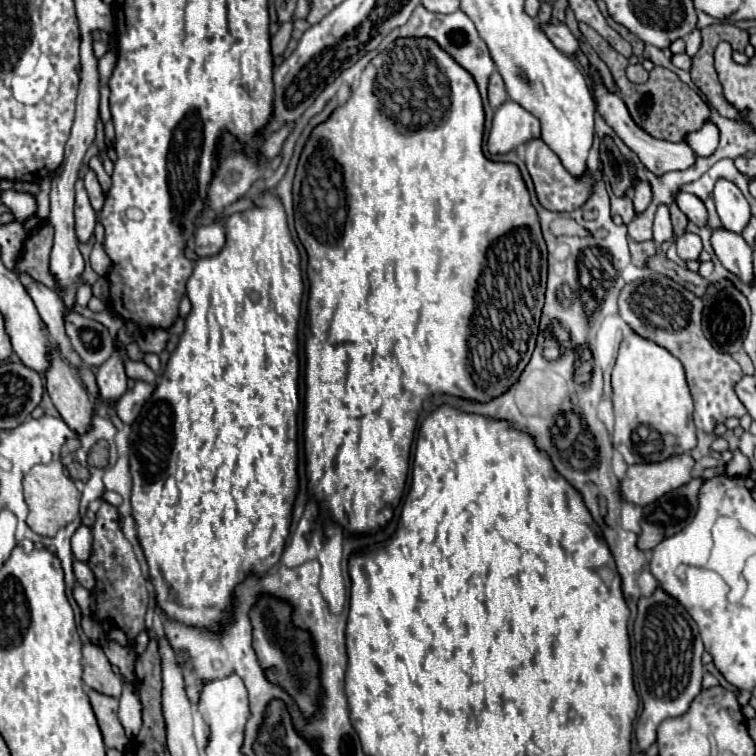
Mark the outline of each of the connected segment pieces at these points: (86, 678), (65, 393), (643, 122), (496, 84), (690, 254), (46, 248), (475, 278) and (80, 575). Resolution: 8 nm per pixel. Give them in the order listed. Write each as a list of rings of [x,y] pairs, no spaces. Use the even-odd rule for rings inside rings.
[[[99,644],[83,646],[83,682],[105,696],[121,696],[121,678],[111,670],[111,664]]]
[[[57,348],[47,352],[47,360],[49,368],[45,370],[45,388],[49,398],[67,426],[77,434],[83,434],[89,430],[89,422],[93,418],[93,400]]]
[[[581,22],[579,30],[583,32],[583,36],[591,44],[591,48],[599,54],[599,58],[609,66],[617,94],[625,102],[635,124],[639,128],[643,128],[647,134],[651,134],[653,138],[659,138],[659,140],[667,140],[667,142],[683,142],[687,134],[699,130],[703,126],[703,122],[709,120],[709,106],[701,100],[701,96],[695,90],[691,90],[687,84],[683,84],[677,78],[677,74],[673,74],[667,68],[655,66],[649,72],[649,80],[645,84],[633,84],[625,76],[627,62],[621,62],[621,54],[615,52],[609,46],[609,42],[605,38],[601,38],[591,26]]]
[[[493,72],[491,80],[489,80],[489,104],[491,104],[491,108],[497,110],[505,100],[507,100],[507,92],[505,92],[503,78],[499,72]]]
[[[685,232],[681,238],[677,238],[677,252],[681,256],[681,260],[689,262],[689,260],[699,260],[699,254],[703,250],[701,238],[697,234]]]
[[[41,222],[35,234],[27,234],[23,254],[15,262],[15,270],[19,274],[27,272],[35,282],[41,282],[57,290],[57,280],[49,270],[51,246],[53,246],[53,226],[49,222]]]
[[[397,38],[395,42],[391,42],[383,52],[379,52],[365,66],[365,70],[361,72],[361,80],[351,90],[351,96],[347,98],[347,102],[343,106],[339,106],[337,110],[333,110],[331,116],[325,122],[317,124],[313,128],[309,140],[303,146],[303,152],[301,152],[299,164],[297,164],[297,174],[295,174],[295,180],[293,180],[293,200],[295,200],[297,236],[299,236],[301,244],[307,250],[307,256],[309,256],[309,268],[307,268],[309,302],[307,302],[307,310],[309,310],[309,318],[311,318],[311,336],[307,338],[307,344],[305,344],[305,352],[307,352],[307,368],[305,368],[305,382],[307,382],[307,394],[305,394],[307,478],[309,478],[309,492],[319,502],[319,506],[325,510],[325,516],[327,518],[331,516],[333,522],[343,526],[347,532],[375,532],[375,530],[379,530],[379,526],[385,526],[393,518],[393,510],[401,502],[405,480],[407,480],[409,452],[411,452],[417,412],[419,412],[423,400],[429,394],[451,394],[451,396],[461,396],[461,398],[469,398],[469,400],[487,402],[489,398],[495,398],[497,394],[505,392],[513,382],[517,382],[521,370],[527,366],[527,362],[529,362],[529,358],[533,354],[535,340],[537,340],[537,330],[539,330],[539,316],[541,316],[541,308],[543,308],[543,302],[545,302],[547,246],[545,246],[545,240],[543,240],[543,234],[541,234],[541,228],[539,228],[537,210],[531,204],[531,196],[529,196],[529,190],[525,186],[525,180],[523,180],[519,168],[515,164],[511,164],[511,162],[493,162],[493,160],[485,158],[483,148],[481,148],[483,146],[483,132],[485,132],[485,110],[483,110],[483,100],[481,100],[481,94],[477,90],[477,82],[473,80],[473,76],[451,54],[447,54],[433,38]],[[399,120],[431,120],[431,122],[427,126],[403,126]]]
[[[75,560],[73,568],[75,568],[75,576],[77,576],[77,580],[79,580],[87,590],[93,590],[93,588],[95,588],[95,576],[93,576],[93,570],[89,568],[89,564],[85,564],[85,562],[77,562],[77,560]]]

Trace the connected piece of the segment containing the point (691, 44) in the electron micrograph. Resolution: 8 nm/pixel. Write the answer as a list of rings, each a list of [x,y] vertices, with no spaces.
[[[695,28],[695,30],[685,38],[685,44],[687,44],[687,54],[689,54],[689,56],[695,56],[695,52],[701,48],[701,32]]]

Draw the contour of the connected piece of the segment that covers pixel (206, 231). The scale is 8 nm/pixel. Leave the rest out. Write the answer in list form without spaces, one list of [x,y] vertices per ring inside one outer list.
[[[221,224],[199,226],[193,242],[195,242],[197,256],[213,256],[225,244],[225,228]]]

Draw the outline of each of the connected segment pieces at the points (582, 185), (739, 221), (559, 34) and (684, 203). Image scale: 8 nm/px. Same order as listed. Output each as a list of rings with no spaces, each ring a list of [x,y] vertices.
[[[533,138],[525,144],[525,164],[533,178],[541,206],[545,206],[551,212],[573,212],[573,210],[581,208],[591,198],[595,182],[599,182],[603,178],[601,170],[591,172],[589,168],[581,176],[573,176],[569,170],[565,170],[559,156],[541,138]]]
[[[719,180],[713,190],[713,200],[723,228],[741,234],[751,220],[751,208],[743,198],[741,190],[729,180]]]
[[[543,24],[541,28],[549,36],[549,40],[557,46],[557,50],[561,50],[567,56],[577,54],[579,42],[577,42],[577,38],[571,34],[571,30],[565,24]]]
[[[679,192],[677,194],[677,204],[681,208],[681,212],[693,222],[697,224],[699,228],[707,226],[707,208],[705,208],[705,202],[701,198],[697,198],[695,194],[687,194],[687,192]]]

